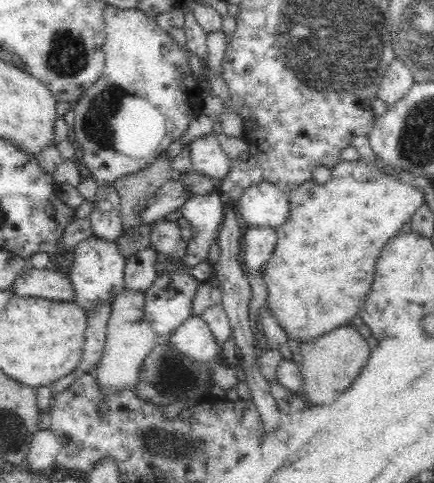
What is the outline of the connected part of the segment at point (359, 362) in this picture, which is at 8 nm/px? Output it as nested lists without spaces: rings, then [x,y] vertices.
[[[351,324],[341,325],[311,342],[299,341],[299,352],[303,356],[303,361],[299,364],[303,377],[300,391],[310,406],[336,402],[337,398],[351,386],[351,382],[359,376],[361,368],[367,364],[370,356],[368,342]]]

